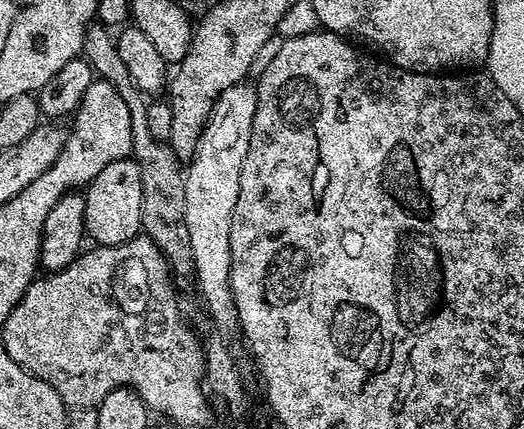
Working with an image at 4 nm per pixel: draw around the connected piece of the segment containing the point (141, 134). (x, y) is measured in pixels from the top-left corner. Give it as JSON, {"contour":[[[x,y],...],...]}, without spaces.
{"contour":[[[93,22],[87,27],[83,39],[82,55],[91,66],[91,71],[98,79],[108,80],[125,98],[125,106],[129,106],[131,119],[131,151],[133,158],[141,170],[141,222],[142,231],[163,252],[167,263],[176,273],[190,277],[193,272],[191,247],[189,246],[189,230],[185,226],[185,168],[173,154],[170,144],[158,140],[149,130],[147,118],[148,101],[144,93],[129,78],[129,70],[125,70],[125,62],[121,62],[121,54],[117,54],[115,36],[112,29]]]}

